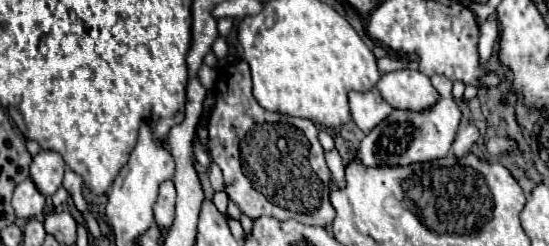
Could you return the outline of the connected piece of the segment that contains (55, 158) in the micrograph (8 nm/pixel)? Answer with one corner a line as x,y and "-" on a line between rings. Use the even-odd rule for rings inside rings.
42,150
38,156
34,156
34,162
30,166
30,178
40,194
52,196
62,186
62,176
64,160
60,158
60,154

